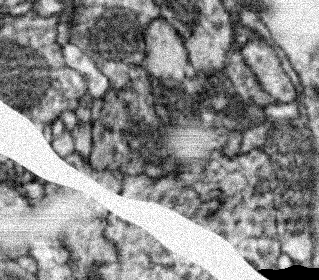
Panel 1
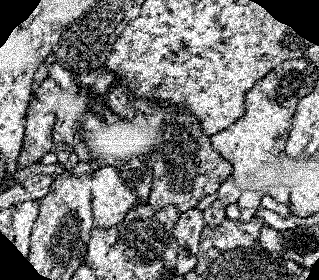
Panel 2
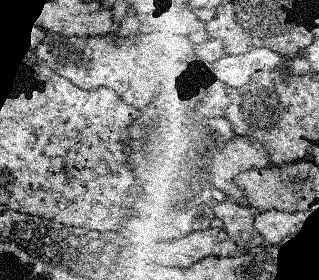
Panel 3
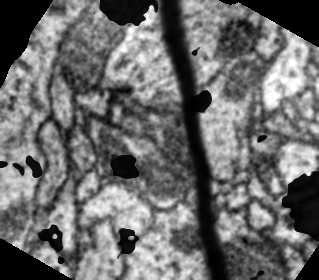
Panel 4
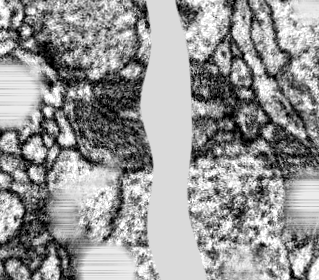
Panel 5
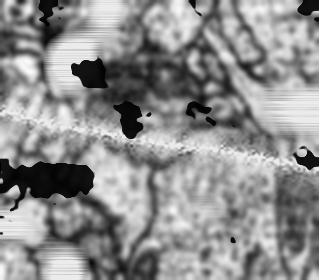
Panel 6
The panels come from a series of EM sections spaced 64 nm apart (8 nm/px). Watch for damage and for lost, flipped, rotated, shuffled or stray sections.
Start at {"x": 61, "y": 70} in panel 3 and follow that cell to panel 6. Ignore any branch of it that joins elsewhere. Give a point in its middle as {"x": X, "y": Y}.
{"x": 120, "y": 188}

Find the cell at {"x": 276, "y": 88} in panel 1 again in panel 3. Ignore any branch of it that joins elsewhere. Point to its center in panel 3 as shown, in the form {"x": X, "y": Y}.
{"x": 214, "y": 242}

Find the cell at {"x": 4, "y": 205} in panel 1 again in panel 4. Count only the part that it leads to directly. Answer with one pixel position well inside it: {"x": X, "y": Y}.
{"x": 295, "y": 161}

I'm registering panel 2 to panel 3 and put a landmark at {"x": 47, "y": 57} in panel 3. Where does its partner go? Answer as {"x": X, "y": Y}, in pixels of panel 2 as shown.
{"x": 288, "y": 70}

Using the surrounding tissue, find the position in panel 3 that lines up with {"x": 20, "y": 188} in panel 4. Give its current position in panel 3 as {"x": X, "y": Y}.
{"x": 239, "y": 273}

